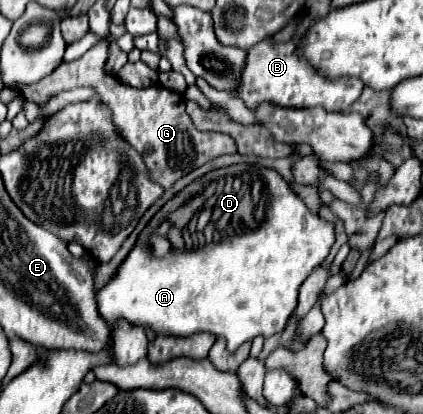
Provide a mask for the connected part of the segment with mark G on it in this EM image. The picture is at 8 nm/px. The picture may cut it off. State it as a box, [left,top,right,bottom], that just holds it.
[20,41,236,189]

